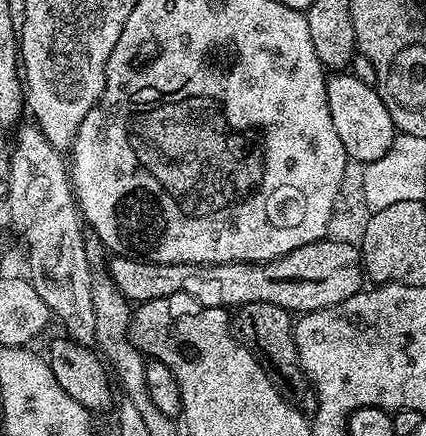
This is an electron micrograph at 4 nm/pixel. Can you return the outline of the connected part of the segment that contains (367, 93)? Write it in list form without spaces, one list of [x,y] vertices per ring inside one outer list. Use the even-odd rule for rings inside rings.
[[[335,73],[327,81],[327,100],[329,101],[329,117],[333,117],[333,126],[337,129],[337,137],[341,137],[341,145],[345,145],[348,160],[368,164],[389,153],[397,136],[395,122],[393,117],[389,117],[387,100],[375,87],[365,85],[365,81],[357,81],[357,77],[350,73]]]

